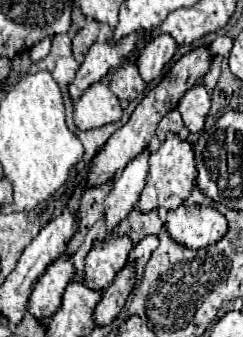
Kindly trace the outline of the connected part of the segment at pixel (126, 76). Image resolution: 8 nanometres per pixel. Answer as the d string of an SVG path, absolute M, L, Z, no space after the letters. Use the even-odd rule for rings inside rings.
M124 63L110 81L112 91L116 93L118 99L136 99L138 95L144 93L146 89L146 81L140 77L138 67L134 63Z

